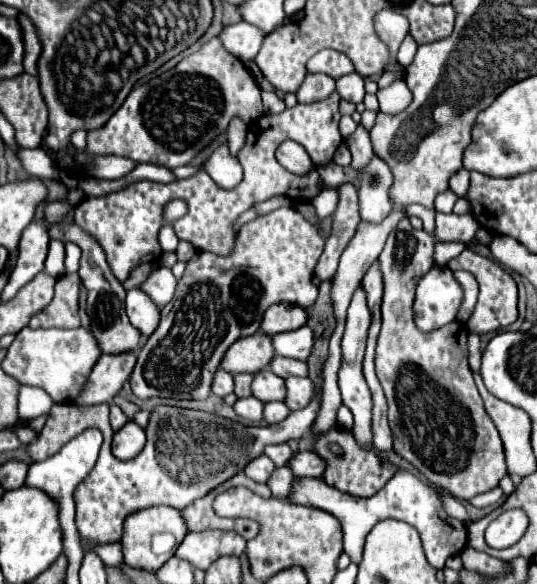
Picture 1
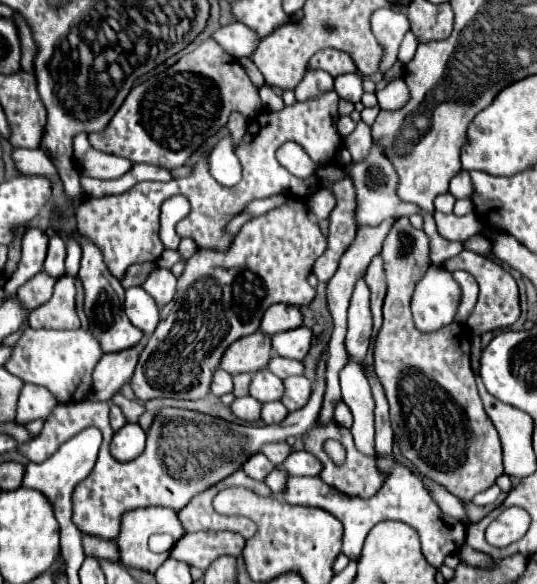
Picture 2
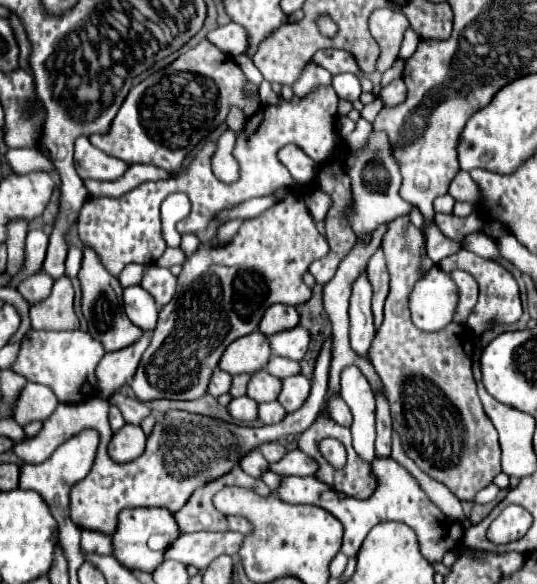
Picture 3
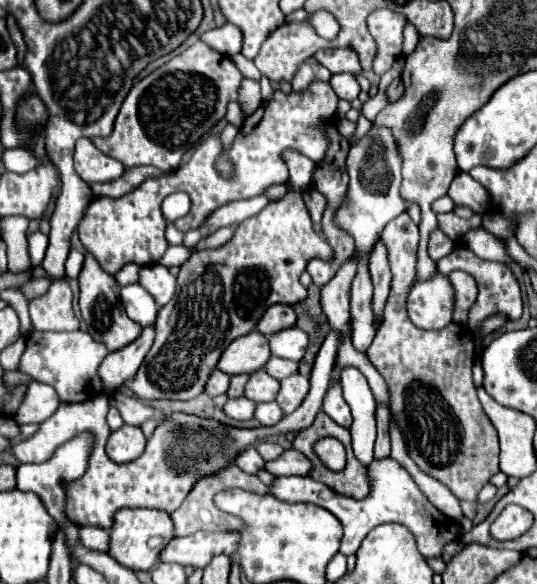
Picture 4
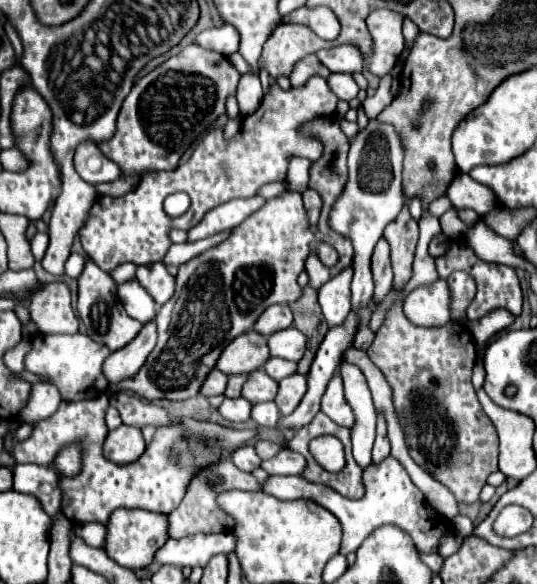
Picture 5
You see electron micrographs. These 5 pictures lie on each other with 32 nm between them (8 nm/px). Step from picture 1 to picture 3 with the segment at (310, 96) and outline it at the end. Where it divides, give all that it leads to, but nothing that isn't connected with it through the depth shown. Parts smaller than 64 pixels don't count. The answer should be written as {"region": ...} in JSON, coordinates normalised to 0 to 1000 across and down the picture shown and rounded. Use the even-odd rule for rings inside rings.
{"region":[[[577,106],[570,110],[570,116],[562,120],[562,130],[544,151],[551,168],[566,168],[574,158],[585,158],[592,147],[615,147],[615,140],[618,140],[618,127],[611,127],[603,116]]]}

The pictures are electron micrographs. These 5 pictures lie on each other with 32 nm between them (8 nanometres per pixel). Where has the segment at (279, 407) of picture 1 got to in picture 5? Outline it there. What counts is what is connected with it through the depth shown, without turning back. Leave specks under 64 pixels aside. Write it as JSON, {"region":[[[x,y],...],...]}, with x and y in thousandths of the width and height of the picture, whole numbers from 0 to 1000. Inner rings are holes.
{"region":[[[510,688],[473,692],[469,699],[469,719],[477,719],[484,729],[510,733],[518,726],[518,716],[521,716],[521,702],[514,702]]]}

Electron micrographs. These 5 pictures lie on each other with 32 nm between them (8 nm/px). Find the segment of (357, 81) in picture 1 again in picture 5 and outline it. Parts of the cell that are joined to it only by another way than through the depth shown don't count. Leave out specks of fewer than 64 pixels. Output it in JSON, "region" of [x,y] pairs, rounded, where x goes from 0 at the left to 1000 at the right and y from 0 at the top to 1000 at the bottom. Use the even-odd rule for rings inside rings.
{"region":[[[615,127],[611,134],[611,147],[618,151],[618,158],[633,168],[633,171],[644,171],[652,175],[655,168],[663,168],[667,161],[667,144],[659,140],[655,127]]]}

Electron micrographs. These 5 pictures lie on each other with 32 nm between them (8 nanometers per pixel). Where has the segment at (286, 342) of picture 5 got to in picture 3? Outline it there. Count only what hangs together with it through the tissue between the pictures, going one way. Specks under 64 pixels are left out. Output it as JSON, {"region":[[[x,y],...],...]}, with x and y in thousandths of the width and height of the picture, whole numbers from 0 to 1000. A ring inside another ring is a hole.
{"region":[[[551,558],[536,568],[521,568],[503,579],[507,603],[518,610],[529,610],[529,613],[540,613],[540,616],[562,616],[574,599],[574,589],[577,589],[577,575],[559,558]]]}

